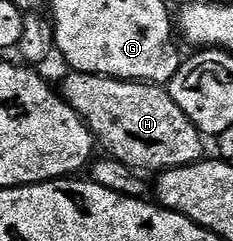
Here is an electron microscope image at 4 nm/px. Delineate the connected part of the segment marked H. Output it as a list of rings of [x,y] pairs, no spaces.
[[[75,71],[67,74],[64,81],[62,96],[67,105],[88,125],[88,130],[101,146],[106,148],[107,156],[116,161],[126,163],[126,167],[135,169],[141,174],[159,175],[167,169],[177,169],[183,165],[194,165],[197,161],[205,160],[204,141],[199,129],[191,119],[174,103],[168,94],[167,88],[146,81],[121,81],[118,77],[100,77],[97,73],[78,73]]]

